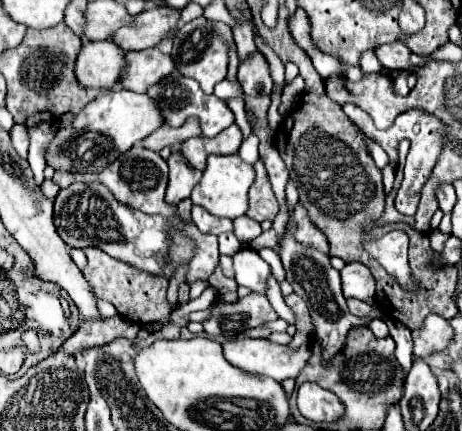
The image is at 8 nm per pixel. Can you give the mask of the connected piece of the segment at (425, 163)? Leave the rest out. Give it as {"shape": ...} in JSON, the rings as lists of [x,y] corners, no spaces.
{"shape":[[[414,110],[414,112],[406,112],[406,114],[400,114],[398,120],[388,128],[388,130],[376,130],[372,118],[364,118],[358,114],[350,118],[368,138],[372,138],[374,142],[378,142],[390,160],[398,160],[398,144],[400,140],[408,138],[410,140],[410,152],[406,156],[406,166],[404,166],[404,180],[402,180],[402,186],[398,190],[398,196],[396,196],[396,210],[402,212],[402,214],[414,214],[416,208],[418,208],[418,200],[420,200],[420,190],[424,186],[424,182],[428,180],[438,156],[440,156],[440,150],[442,150],[442,134],[444,134],[444,126],[430,114],[426,112],[420,112],[420,110]]]}

